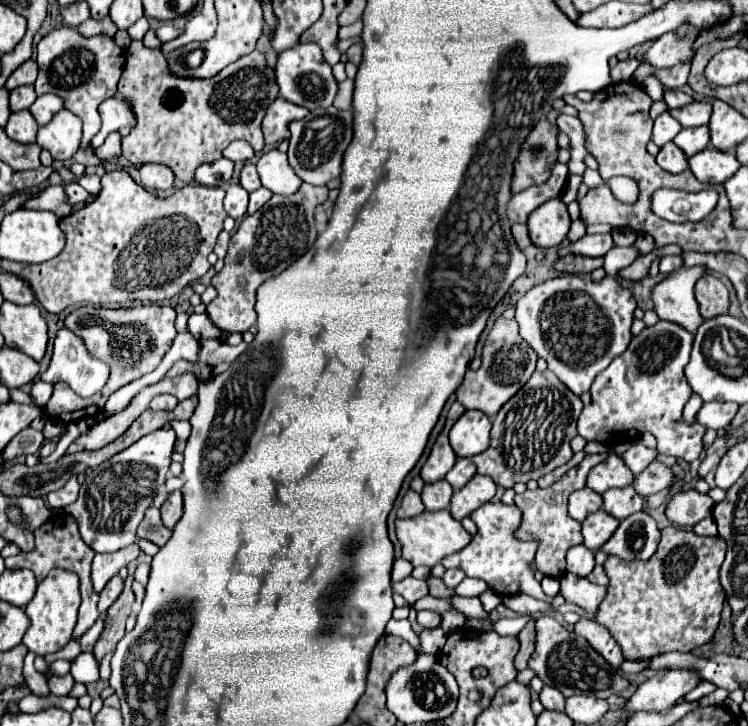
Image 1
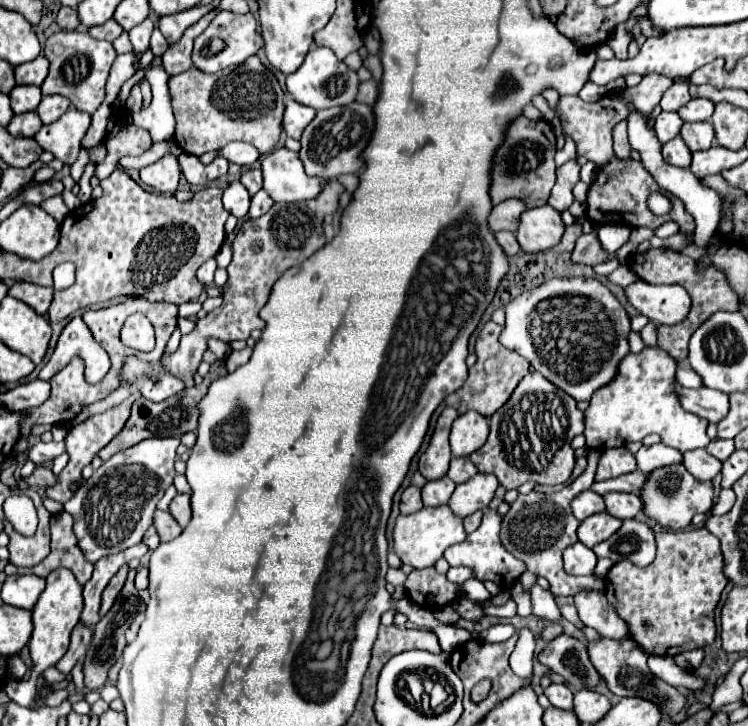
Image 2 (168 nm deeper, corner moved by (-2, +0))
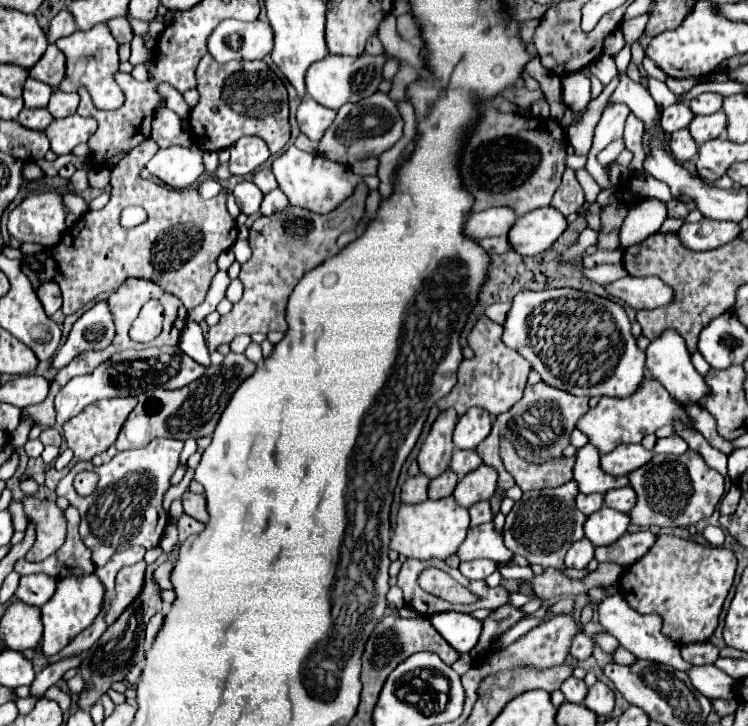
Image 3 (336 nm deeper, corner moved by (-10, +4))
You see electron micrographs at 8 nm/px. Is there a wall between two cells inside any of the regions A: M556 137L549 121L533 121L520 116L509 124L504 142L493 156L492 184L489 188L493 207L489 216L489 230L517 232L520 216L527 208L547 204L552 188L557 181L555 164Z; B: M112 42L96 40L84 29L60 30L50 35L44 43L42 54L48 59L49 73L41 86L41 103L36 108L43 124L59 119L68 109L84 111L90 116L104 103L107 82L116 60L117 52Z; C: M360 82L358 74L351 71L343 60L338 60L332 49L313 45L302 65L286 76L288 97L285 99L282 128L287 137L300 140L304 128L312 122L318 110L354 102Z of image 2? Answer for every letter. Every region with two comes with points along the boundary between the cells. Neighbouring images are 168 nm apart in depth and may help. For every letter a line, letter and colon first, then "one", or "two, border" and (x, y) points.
A: two, border (495, 205), (504, 199), (517, 197), (527, 207)
B: two, border (43, 96), (61, 94), (69, 100), (71, 107)
C: two, border (288, 97), (290, 96), (297, 102), (311, 106), (316, 111)

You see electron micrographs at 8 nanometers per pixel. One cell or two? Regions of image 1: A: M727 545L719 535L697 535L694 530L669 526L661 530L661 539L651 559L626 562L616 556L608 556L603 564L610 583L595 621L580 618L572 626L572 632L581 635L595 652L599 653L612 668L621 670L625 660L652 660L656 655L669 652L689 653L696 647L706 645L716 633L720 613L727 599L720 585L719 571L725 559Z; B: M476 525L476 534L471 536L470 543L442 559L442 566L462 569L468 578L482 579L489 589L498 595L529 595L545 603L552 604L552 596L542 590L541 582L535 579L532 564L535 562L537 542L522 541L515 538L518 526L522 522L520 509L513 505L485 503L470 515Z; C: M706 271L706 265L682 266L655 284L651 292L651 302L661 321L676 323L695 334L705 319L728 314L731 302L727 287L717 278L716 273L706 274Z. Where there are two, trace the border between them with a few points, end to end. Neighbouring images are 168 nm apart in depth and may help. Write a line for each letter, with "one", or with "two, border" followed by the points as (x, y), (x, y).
A: two, border (595, 620), (609, 632), (625, 659)
B: one
C: two, border (705, 274), (694, 286), (694, 298), (698, 305), (698, 313), (704, 319)

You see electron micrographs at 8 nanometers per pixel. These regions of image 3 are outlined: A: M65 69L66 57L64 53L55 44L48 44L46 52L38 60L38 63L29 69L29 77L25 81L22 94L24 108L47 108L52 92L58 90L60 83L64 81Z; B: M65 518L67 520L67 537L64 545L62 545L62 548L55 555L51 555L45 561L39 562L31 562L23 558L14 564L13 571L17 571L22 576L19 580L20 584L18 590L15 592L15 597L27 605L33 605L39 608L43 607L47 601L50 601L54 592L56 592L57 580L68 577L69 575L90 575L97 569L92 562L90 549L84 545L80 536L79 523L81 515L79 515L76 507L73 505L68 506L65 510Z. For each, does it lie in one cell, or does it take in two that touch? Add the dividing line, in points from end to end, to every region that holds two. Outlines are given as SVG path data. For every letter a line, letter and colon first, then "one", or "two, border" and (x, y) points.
A: two, border (29, 76), (41, 80), (55, 89)
B: two, border (22, 576), (43, 572), (51, 575), (56, 580)

